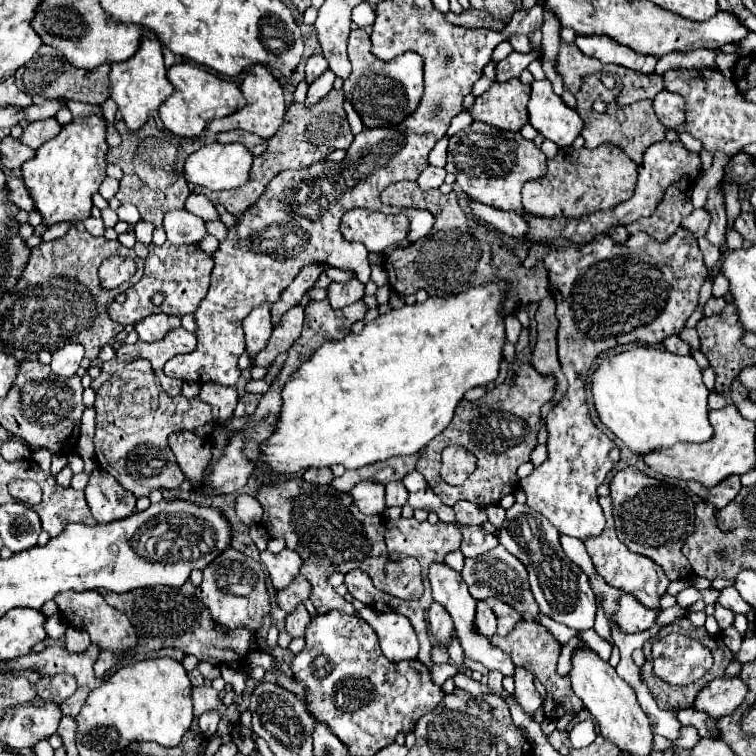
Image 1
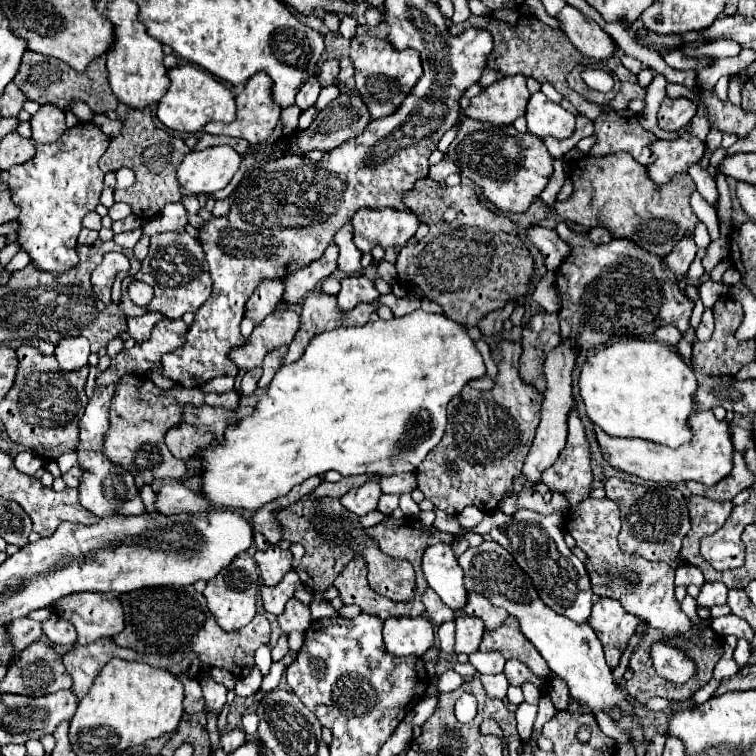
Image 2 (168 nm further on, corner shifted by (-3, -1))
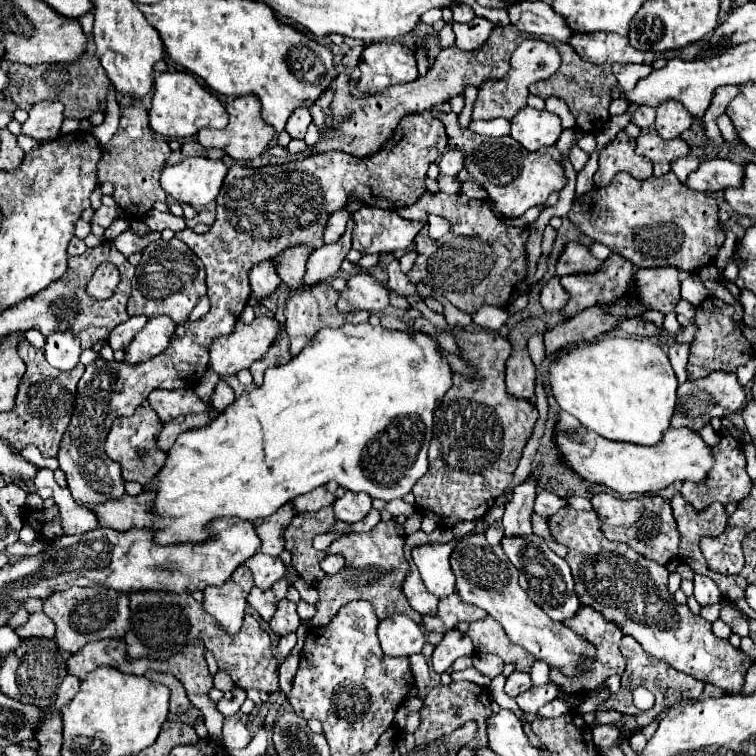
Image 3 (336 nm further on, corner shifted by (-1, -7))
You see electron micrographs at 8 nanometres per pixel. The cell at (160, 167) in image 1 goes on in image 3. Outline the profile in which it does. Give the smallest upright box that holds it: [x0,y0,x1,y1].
[98,102,172,220]

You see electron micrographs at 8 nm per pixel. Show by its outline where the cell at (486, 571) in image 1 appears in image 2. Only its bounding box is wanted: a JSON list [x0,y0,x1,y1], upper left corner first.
[458,542,644,742]

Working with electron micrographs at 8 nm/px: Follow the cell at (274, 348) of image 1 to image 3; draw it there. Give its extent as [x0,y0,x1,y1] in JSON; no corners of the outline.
[210,316,284,378]

